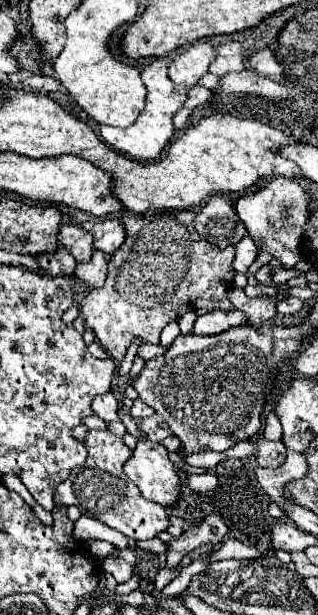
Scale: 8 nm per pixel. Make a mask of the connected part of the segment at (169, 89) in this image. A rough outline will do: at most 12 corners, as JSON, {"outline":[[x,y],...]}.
{"outline":[[168,57],[142,69],[148,89],[140,119],[100,127],[104,143],[152,161],[174,135],[188,89],[170,81]]}

